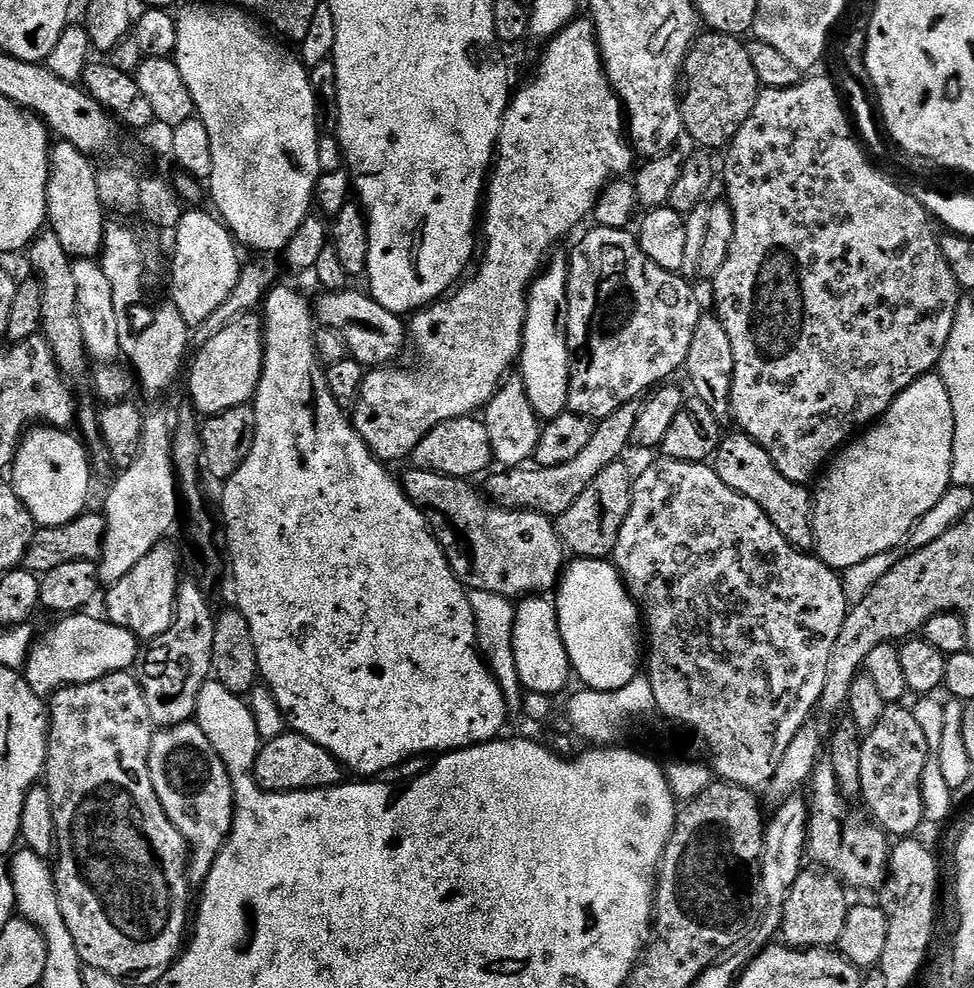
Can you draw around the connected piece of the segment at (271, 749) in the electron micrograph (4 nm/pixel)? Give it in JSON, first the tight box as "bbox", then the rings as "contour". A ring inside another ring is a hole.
{"bbox":[256,730,346,792],"contour":[[[288,730],[261,747],[256,755],[256,783],[266,792],[309,792],[315,788],[337,788],[345,783],[346,769],[318,742]]]}

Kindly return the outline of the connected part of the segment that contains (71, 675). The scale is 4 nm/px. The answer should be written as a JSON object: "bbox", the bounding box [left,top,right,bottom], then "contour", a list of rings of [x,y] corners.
{"bbox":[22,614,142,698],"contour":[[[68,614],[49,632],[39,633],[28,651],[22,675],[34,694],[45,698],[70,684],[94,682],[106,674],[127,672],[137,663],[142,651],[141,641],[130,630],[114,626],[107,618],[100,620],[89,614]]]}

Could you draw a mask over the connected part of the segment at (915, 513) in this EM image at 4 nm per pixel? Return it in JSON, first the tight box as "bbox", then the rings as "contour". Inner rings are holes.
{"bbox":[812,375,955,570],"contour":[[[940,375],[923,376],[902,390],[884,415],[863,434],[857,435],[819,477],[820,485],[814,488],[812,510],[812,525],[816,530],[815,555],[828,567],[843,570],[866,562],[866,558],[874,558],[874,554],[901,547],[926,510],[934,510],[934,506],[938,506],[941,498],[953,487],[955,429],[954,406]]]}

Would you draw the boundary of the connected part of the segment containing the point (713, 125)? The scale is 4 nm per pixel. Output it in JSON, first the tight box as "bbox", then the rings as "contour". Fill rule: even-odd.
{"bbox":[680,30,762,150],"contour":[[[711,30],[705,33],[705,36],[704,33],[697,35],[684,57],[682,76],[686,83],[682,88],[680,113],[685,133],[689,137],[692,135],[701,149],[724,150],[738,134],[742,122],[750,118],[762,85],[754,70],[754,62],[750,60],[748,44],[741,37]]]}

